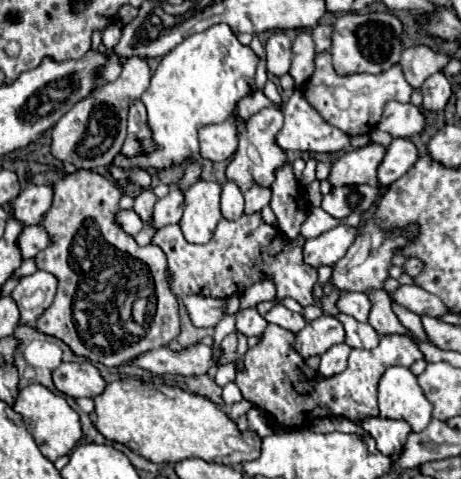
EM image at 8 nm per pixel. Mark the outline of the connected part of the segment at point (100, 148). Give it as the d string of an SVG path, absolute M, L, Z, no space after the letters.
M136 56L128 58L116 82L100 82L88 98L74 104L74 108L58 120L58 124L52 128L52 156L84 170L102 172L104 168L108 168L110 160L114 160L126 140L128 106L138 100L148 88L150 76L152 74L146 60Z

